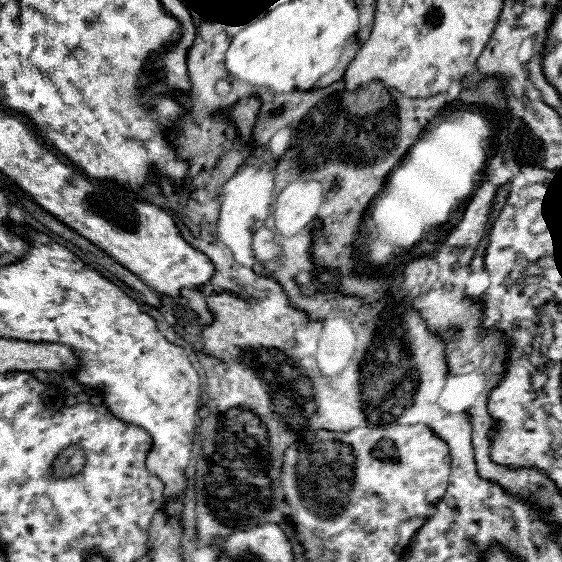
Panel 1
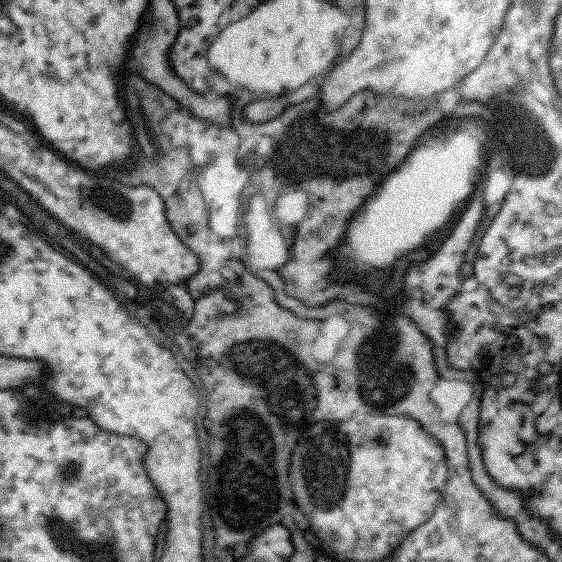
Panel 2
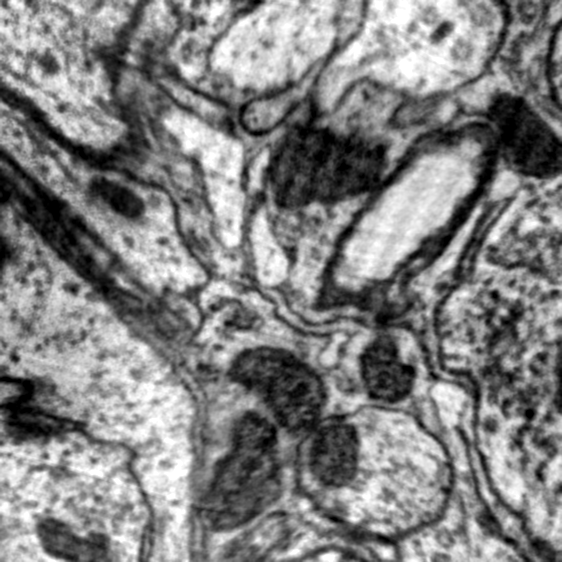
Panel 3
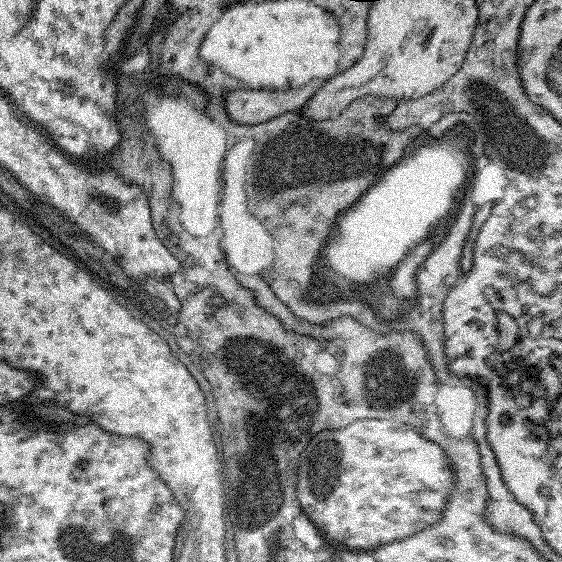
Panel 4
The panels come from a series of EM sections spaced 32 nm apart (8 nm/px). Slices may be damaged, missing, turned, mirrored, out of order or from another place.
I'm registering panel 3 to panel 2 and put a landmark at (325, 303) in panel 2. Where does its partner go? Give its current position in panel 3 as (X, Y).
(328, 315)

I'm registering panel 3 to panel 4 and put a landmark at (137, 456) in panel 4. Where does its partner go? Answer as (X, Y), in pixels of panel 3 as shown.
(115, 460)

